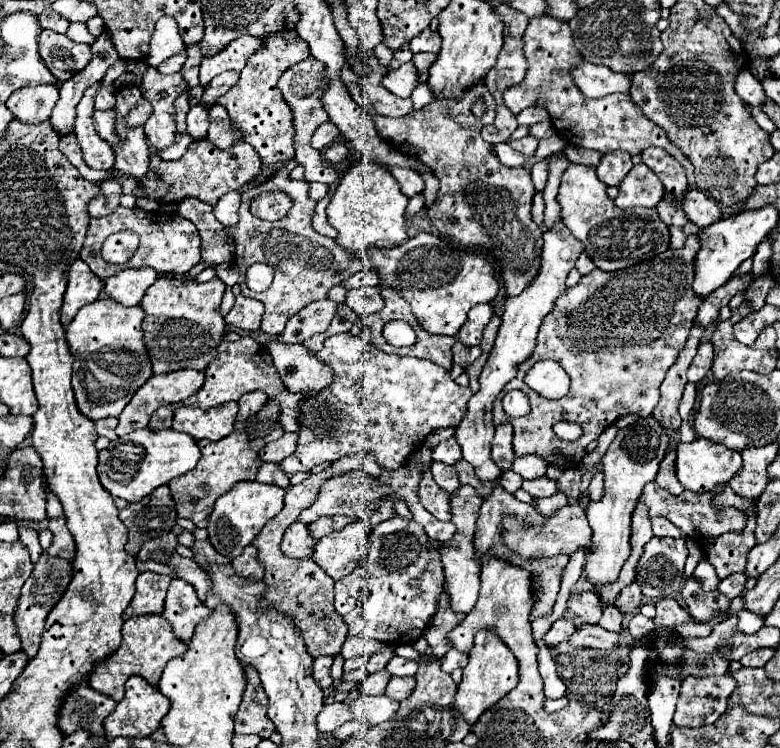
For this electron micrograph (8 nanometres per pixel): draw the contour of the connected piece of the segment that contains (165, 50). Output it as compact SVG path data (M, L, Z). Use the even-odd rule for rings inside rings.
M163 16L155 25L150 42L149 63L159 65L167 57L181 53L185 49L185 41L181 37L177 23L173 17Z

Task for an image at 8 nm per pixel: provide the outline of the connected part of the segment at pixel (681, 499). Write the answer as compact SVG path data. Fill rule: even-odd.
M651 481L645 485L641 499L647 503L651 517L665 517L673 525L683 529L687 537L695 537L695 541L705 541L705 539L717 537L721 533L739 531L741 527L745 527L745 517L741 517L741 511L731 509L731 507L713 507L713 497L717 493L721 493L721 489L723 487L717 485L713 491L707 491L707 493L693 493L693 491L685 489L681 495L671 495Z

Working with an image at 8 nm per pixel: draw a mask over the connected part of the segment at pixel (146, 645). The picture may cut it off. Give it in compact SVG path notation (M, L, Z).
M163 615L131 617L123 623L123 641L121 641L119 649L113 651L109 657L95 663L95 667L89 675L89 685L95 691L99 691L103 695L109 695L115 701L121 701L125 681L131 675L143 675L151 685L157 685L167 661L177 657L177 655L183 655L185 651L187 651L187 645L173 637L171 625L165 621Z

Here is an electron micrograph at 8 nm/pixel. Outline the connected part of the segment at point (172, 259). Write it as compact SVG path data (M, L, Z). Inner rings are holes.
M117 207L115 213L111 213L109 217L101 217L101 219L91 219L89 221L89 229L87 229L87 237L83 243L83 249L79 253L79 257L93 269L93 273L97 273L101 279L107 279L123 269L143 269L143 267L151 267L161 275L183 275L187 273L193 265L197 265L201 261L199 255L199 247L201 247L201 239L199 233L195 229L195 225L191 221L187 221L185 217L181 217L179 213L171 213L171 217L163 211L143 211L139 207L133 209L125 209L125 207ZM117 231L135 231L141 239L137 251L133 253L133 257L123 263L123 265L115 265L115 263L107 263L101 259L101 245L103 241Z

